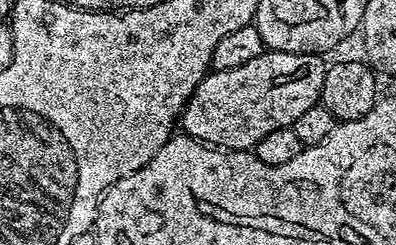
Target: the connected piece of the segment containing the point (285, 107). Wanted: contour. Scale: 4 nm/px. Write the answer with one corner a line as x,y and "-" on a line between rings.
265,50
259,57
247,61
247,65
239,65
239,69
210,70
205,77
204,86
209,87
209,136
212,146
227,151
248,151
256,148
257,143
267,133
280,127
292,127
295,121
307,109
321,102
326,61
321,55
304,55
303,53
287,53
286,51

